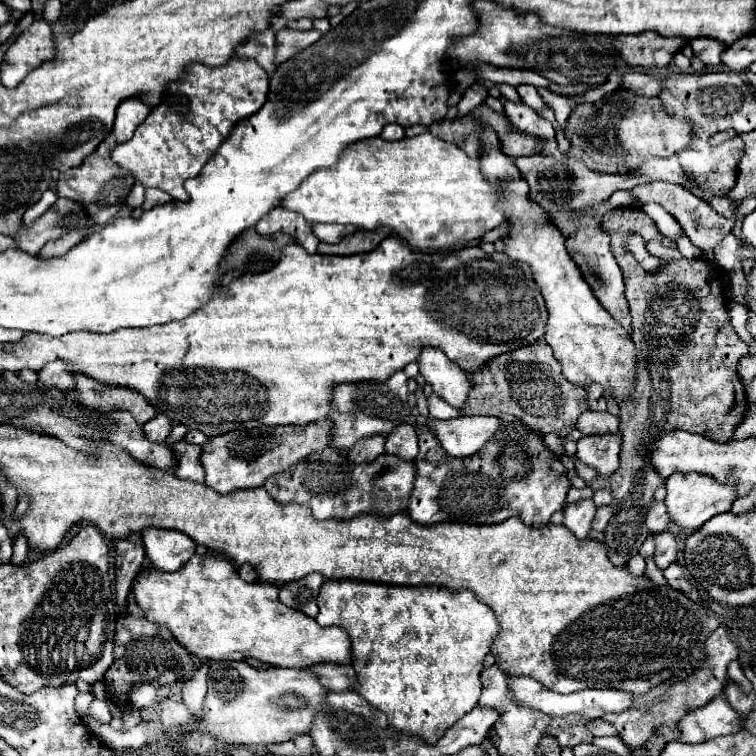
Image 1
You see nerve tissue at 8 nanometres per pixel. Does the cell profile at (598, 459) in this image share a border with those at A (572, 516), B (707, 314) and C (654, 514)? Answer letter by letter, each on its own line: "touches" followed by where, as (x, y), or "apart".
A: apart
B: touches (619, 456)
C: apart

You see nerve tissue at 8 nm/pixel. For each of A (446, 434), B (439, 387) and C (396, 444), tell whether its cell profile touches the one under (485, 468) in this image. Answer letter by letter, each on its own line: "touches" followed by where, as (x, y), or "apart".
A: touches (444, 448)
B: apart
C: touches (418, 447)

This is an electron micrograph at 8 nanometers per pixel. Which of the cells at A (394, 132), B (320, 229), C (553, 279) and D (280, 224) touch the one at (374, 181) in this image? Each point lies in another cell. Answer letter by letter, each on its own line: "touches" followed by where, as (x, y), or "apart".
A: touches (389, 140)
B: touches (336, 223)
C: touches (502, 191)
D: touches (296, 212)

